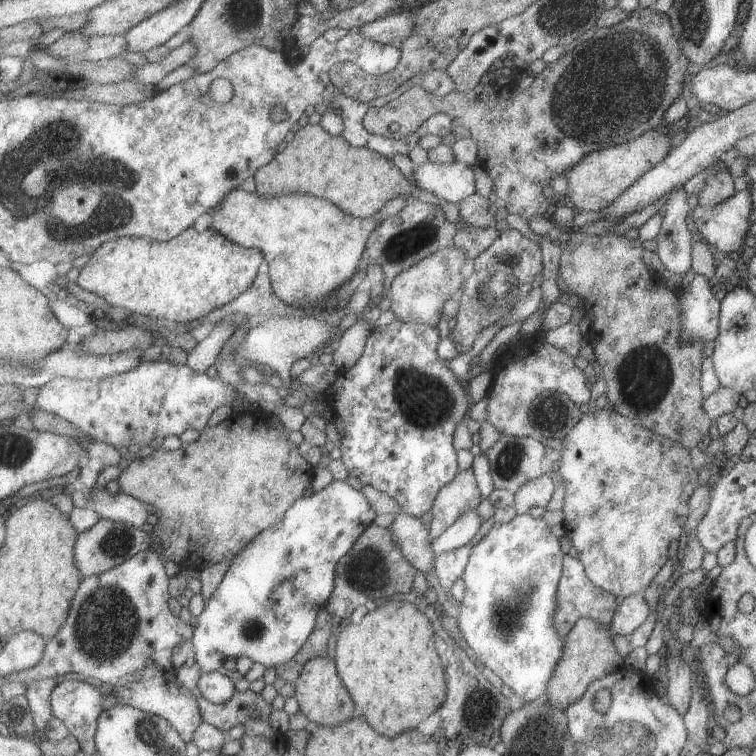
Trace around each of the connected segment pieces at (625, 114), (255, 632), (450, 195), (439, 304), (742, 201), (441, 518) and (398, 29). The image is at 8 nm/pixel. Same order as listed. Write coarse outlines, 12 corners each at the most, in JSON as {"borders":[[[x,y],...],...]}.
{"borders":[[[666,14],[595,30],[528,88],[415,86],[364,124],[435,114],[529,220],[585,154],[656,130],[692,65]],[[334,480],[233,559],[203,672],[291,662],[377,519]],[[463,162],[414,167],[409,180],[448,203],[475,193]],[[461,248],[399,274],[388,295],[401,322],[436,327],[461,284]],[[749,189],[715,208],[695,206],[700,237],[729,258],[749,234]],[[461,470],[433,502],[432,538],[482,500],[472,471]],[[408,10],[361,26],[365,38],[401,46],[415,30]]]}

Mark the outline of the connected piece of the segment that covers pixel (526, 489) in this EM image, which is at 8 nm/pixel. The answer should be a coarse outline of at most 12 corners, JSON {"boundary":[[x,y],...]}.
{"boundary":[[548,472],[514,493],[516,515],[545,508],[557,487]]}

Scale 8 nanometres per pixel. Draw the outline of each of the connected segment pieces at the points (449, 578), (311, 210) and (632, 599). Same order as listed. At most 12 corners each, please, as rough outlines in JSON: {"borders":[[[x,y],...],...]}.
{"borders":[[[467,546],[434,558],[434,574],[442,590],[459,579],[467,565]],[[238,188],[212,228],[263,251],[298,310],[362,275],[383,220]],[[641,594],[618,599],[612,634],[628,636],[649,616]]]}

